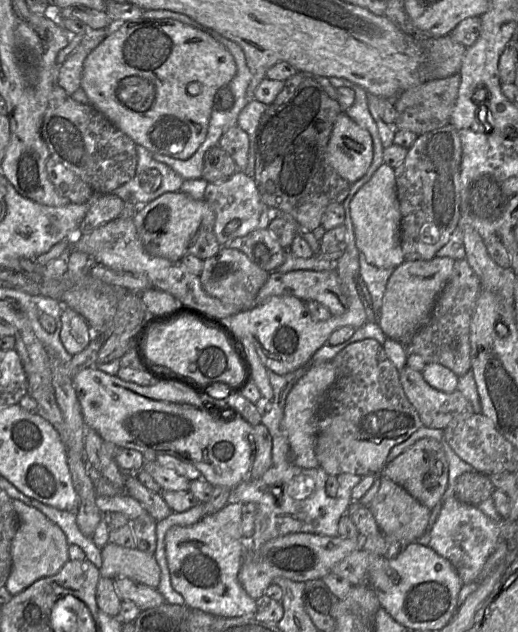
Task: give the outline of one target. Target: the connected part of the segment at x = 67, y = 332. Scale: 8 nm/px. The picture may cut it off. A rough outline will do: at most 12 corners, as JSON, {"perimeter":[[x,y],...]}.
{"perimeter":[[63,306],[60,340],[70,355],[83,351],[93,331]]}

